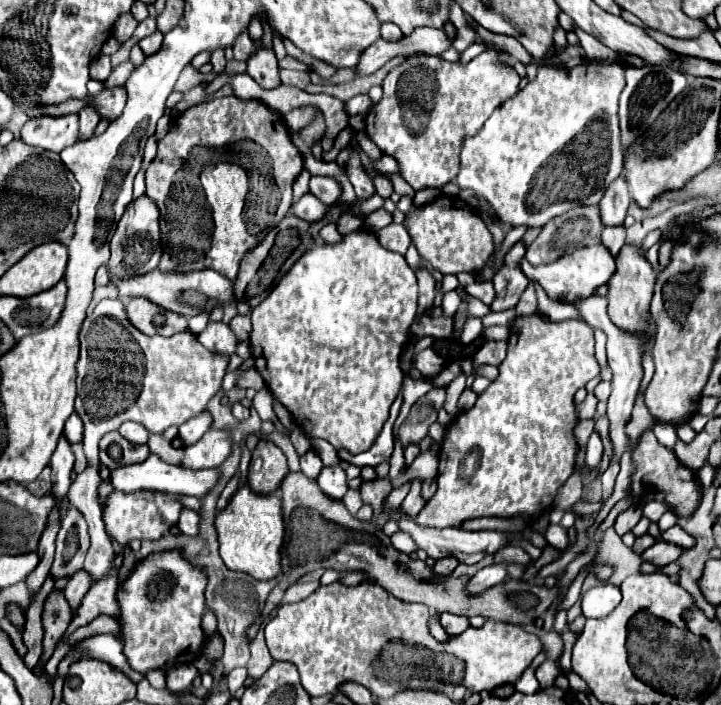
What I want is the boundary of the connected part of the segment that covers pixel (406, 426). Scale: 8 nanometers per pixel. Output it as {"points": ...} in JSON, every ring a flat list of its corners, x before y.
{"points":[[434,388,426,396,414,402,410,416,402,422,398,430,402,448,406,448,408,444,418,444,428,434,430,424,436,422,438,410,444,404,444,398,446,398,446,388]]}

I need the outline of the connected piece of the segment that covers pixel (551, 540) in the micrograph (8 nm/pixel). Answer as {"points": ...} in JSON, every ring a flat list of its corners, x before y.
{"points":[[553,509,549,514,549,527,544,534,547,542,560,551,567,550,569,546,567,530,559,524,563,515,564,511]]}

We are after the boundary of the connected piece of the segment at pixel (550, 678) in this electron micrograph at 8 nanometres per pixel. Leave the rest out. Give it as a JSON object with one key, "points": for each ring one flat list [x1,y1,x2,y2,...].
{"points":[[544,660,544,664,536,670,536,678,540,682,540,686,554,686,554,680,558,676,558,666,552,660]]}

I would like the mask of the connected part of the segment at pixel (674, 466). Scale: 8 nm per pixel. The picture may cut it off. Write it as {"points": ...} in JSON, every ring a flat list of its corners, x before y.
{"points":[[648,430,636,444,636,450,634,450,634,464,636,464,636,470,634,470,634,478,632,478,632,488,630,488,630,494,634,498,634,502,638,504,644,504,644,500,664,500,668,502,670,508,674,508,678,512,678,516,686,518,690,516,696,506,700,504,700,498,702,498,702,488,700,484,694,480,694,472,684,468,678,458,674,456,674,452,666,450,664,446,658,444,656,436,652,430]]}

